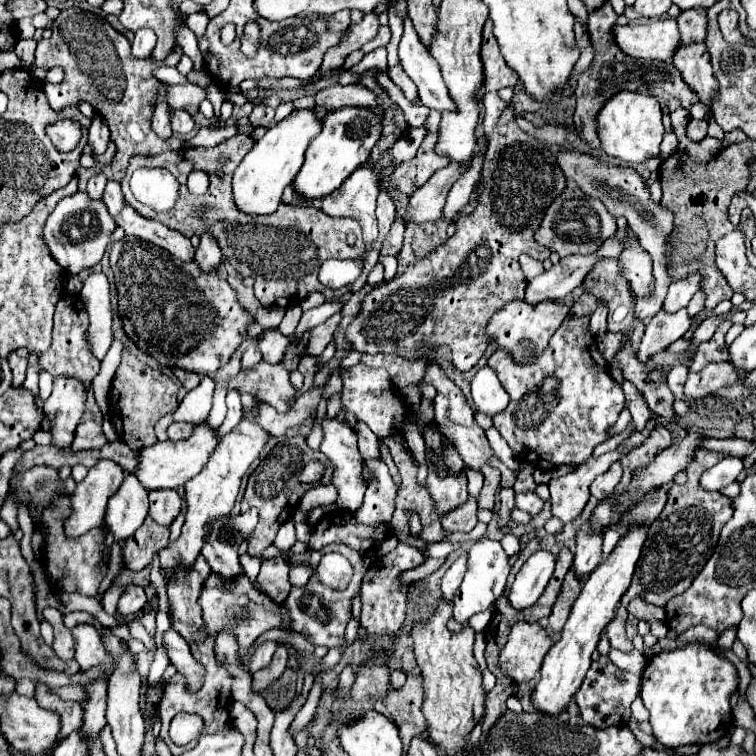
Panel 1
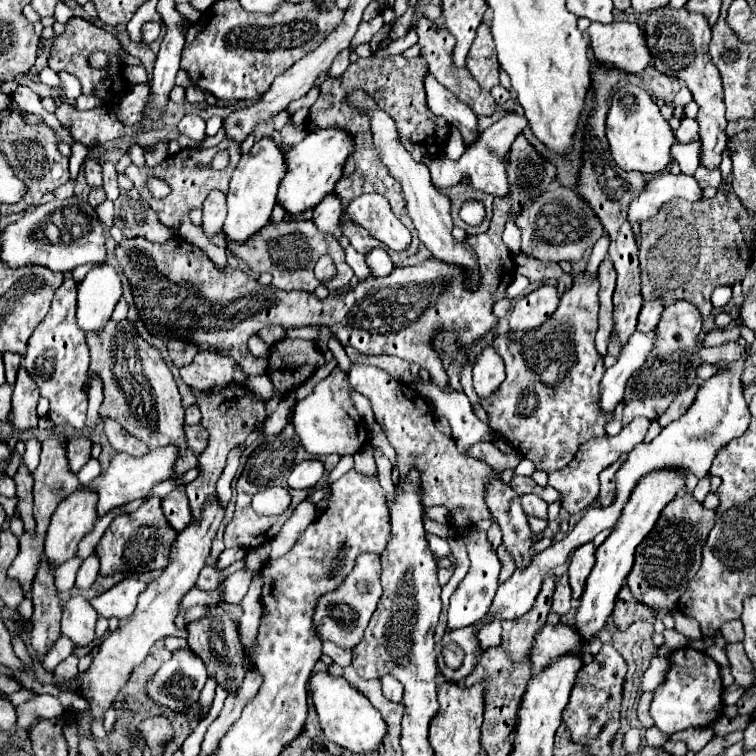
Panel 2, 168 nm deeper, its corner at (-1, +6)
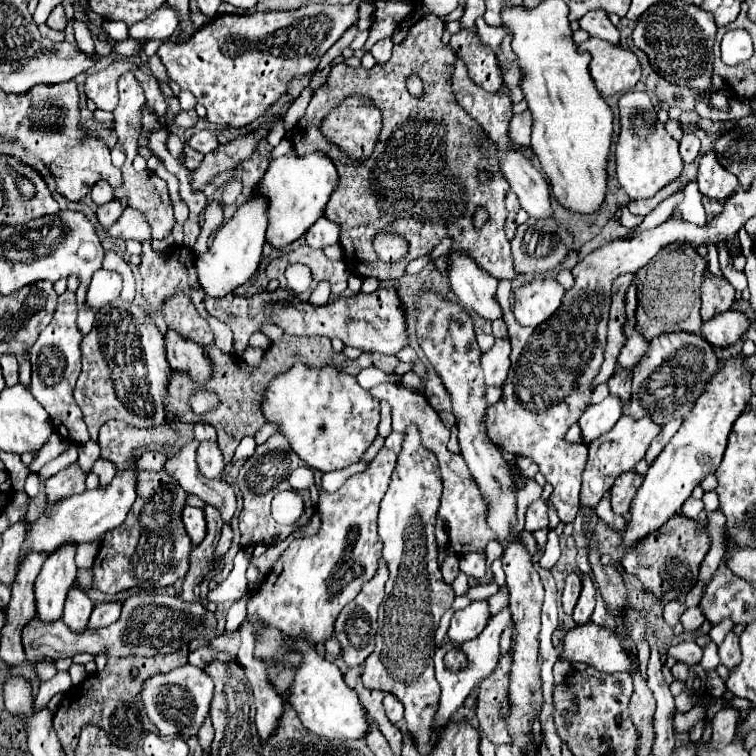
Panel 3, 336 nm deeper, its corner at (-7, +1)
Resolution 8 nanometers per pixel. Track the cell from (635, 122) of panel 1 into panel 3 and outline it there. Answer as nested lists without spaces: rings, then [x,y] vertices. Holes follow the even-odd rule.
[[[630,91],[620,99],[620,139],[616,145],[616,161],[618,181],[632,201],[654,197],[682,173],[684,163],[678,153],[678,141],[666,133],[646,93]]]

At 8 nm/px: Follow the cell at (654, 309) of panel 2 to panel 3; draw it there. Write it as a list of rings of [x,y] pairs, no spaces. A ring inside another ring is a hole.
[[[630,329],[628,341],[618,355],[618,363],[616,363],[618,369],[632,369],[642,359],[642,353],[646,351],[646,347],[648,347],[648,343],[644,341],[644,337],[640,337],[640,333],[636,329]]]

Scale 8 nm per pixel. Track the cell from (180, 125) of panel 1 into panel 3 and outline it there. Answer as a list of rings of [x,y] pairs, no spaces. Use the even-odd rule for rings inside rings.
[[[204,129],[204,131],[198,131],[190,141],[188,141],[196,151],[200,153],[210,153],[214,147],[218,147],[218,139],[216,139],[216,133],[210,131],[210,129]]]

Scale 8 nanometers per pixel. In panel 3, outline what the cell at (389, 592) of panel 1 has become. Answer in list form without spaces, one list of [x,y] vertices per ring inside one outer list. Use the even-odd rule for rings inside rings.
[[[408,425],[402,439],[402,449],[396,459],[396,467],[392,471],[390,487],[380,503],[380,517],[378,517],[378,533],[384,541],[384,561],[388,563],[388,583],[386,583],[386,595],[380,607],[378,617],[378,631],[376,631],[376,649],[364,663],[362,681],[366,689],[380,689],[386,693],[392,693],[398,697],[398,701],[404,705],[404,721],[410,733],[414,733],[414,739],[418,747],[426,745],[430,741],[430,721],[434,719],[434,713],[438,711],[438,699],[440,689],[438,681],[434,677],[434,631],[438,629],[440,617],[446,609],[452,607],[454,591],[450,585],[444,583],[438,563],[438,551],[436,551],[436,537],[434,537],[434,525],[436,515],[440,507],[442,497],[442,477],[438,469],[436,457],[422,447],[420,433],[416,425]]]

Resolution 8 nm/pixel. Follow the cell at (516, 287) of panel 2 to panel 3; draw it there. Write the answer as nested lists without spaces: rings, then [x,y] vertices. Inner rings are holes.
[[[496,341],[494,347],[482,355],[482,371],[486,385],[504,385],[510,371],[510,341]]]

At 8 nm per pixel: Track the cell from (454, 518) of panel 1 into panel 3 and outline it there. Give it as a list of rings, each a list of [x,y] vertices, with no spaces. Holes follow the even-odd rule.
[[[448,545],[445,546],[444,553],[445,557],[441,564],[441,572],[443,579],[449,585],[452,585],[459,573],[459,559],[456,555],[448,554]]]

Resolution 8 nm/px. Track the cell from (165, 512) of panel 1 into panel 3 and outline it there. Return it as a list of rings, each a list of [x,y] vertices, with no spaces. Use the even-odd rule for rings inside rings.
[[[188,505],[188,507],[184,509],[184,513],[182,513],[182,519],[184,519],[186,531],[188,531],[190,539],[192,539],[192,545],[200,545],[202,539],[206,537],[206,519],[204,519],[204,511]]]

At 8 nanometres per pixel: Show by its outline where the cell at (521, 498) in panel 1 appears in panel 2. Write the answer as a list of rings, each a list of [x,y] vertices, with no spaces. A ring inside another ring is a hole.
[[[522,494],[520,502],[522,502],[522,508],[524,508],[526,514],[538,516],[538,518],[546,518],[548,504],[542,498],[538,498],[536,494]]]

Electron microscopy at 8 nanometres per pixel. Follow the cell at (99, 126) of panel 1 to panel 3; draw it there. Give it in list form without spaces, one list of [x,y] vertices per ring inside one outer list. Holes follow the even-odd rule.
[[[98,183],[98,185],[94,185],[94,189],[90,191],[90,197],[92,197],[92,201],[94,201],[96,205],[104,205],[104,203],[108,203],[108,201],[114,199],[114,189],[112,189],[108,183]]]

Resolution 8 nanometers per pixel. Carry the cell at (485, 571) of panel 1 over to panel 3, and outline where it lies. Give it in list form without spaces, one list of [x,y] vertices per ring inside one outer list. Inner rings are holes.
[[[472,601],[466,609],[454,613],[448,629],[448,639],[454,647],[460,647],[464,641],[476,639],[488,623],[488,601]]]

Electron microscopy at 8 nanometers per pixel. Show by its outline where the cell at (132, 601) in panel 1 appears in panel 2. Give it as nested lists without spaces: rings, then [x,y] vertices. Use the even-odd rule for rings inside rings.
[[[124,578],[120,584],[112,586],[98,598],[94,598],[90,604],[98,612],[98,616],[110,618],[124,618],[134,612],[136,608],[136,598],[144,590],[144,582],[138,578]]]

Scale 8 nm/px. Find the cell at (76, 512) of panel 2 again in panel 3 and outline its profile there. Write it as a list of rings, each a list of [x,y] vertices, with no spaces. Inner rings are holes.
[[[60,549],[54,557],[44,561],[42,571],[34,583],[36,597],[36,617],[42,623],[52,623],[62,617],[62,607],[68,589],[76,579],[76,563],[74,549]]]

